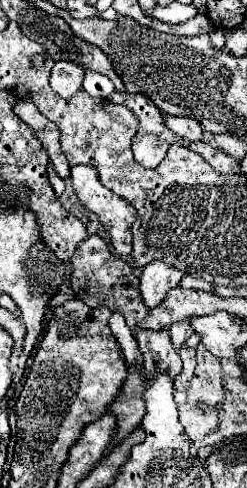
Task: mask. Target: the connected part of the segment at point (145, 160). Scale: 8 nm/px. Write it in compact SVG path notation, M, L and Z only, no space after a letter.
M113 92L109 96L113 104L123 104L129 110L133 110L139 118L139 132L133 138L133 154L135 160L145 168L155 168L163 158L171 144L180 143L189 147L189 142L173 134L165 122L161 110L153 104L153 100L141 96L141 94L129 94L129 92Z

